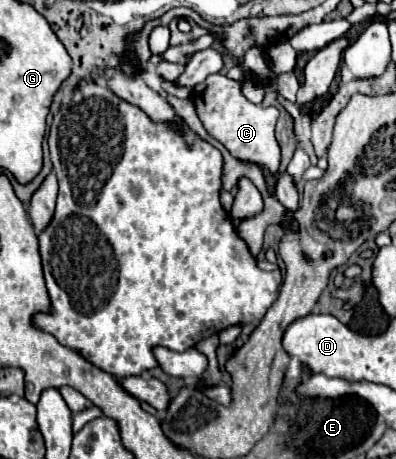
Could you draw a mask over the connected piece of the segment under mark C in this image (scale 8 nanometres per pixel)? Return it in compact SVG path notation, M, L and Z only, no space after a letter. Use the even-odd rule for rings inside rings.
M214 73L208 75L204 85L194 87L192 91L192 101L196 105L196 111L206 127L206 131L218 139L230 153L232 157L240 161L250 161L262 167L268 167L270 171L276 171L280 165L280 147L278 141L274 139L274 125L278 119L278 109L276 107L262 107L250 103L242 95L242 85L238 81L228 79L226 75Z

